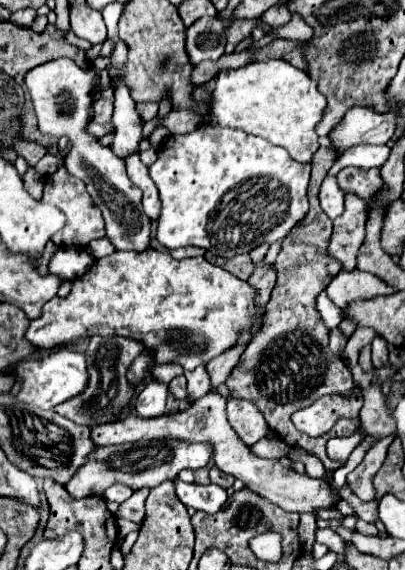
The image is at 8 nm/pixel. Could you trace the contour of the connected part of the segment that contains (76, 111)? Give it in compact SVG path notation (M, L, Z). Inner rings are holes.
M64 57L34 67L28 71L28 75L24 75L24 83L36 111L38 131L56 139L68 137L70 151L64 157L64 167L70 175L86 183L92 201L102 209L106 235L114 247L122 251L144 251L150 241L150 219L142 211L142 191L126 175L124 161L116 159L116 153L110 147L104 147L100 139L88 131L94 93L110 85L108 71L102 71L94 65L82 69L72 59Z

